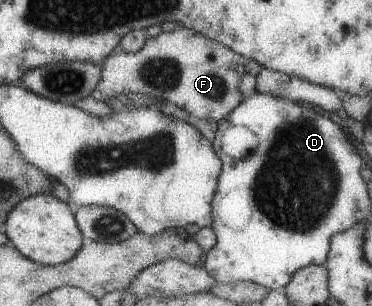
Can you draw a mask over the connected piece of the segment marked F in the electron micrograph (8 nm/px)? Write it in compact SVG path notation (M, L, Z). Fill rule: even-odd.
M179 27L172 32L161 32L155 38L147 37L144 46L136 54L118 52L103 61L101 74L96 87L89 93L95 101L105 102L119 94L142 93L150 98L170 102L186 110L194 118L206 118L218 122L242 100L237 90L240 77L245 74L245 59L214 40L193 32L190 28Z

